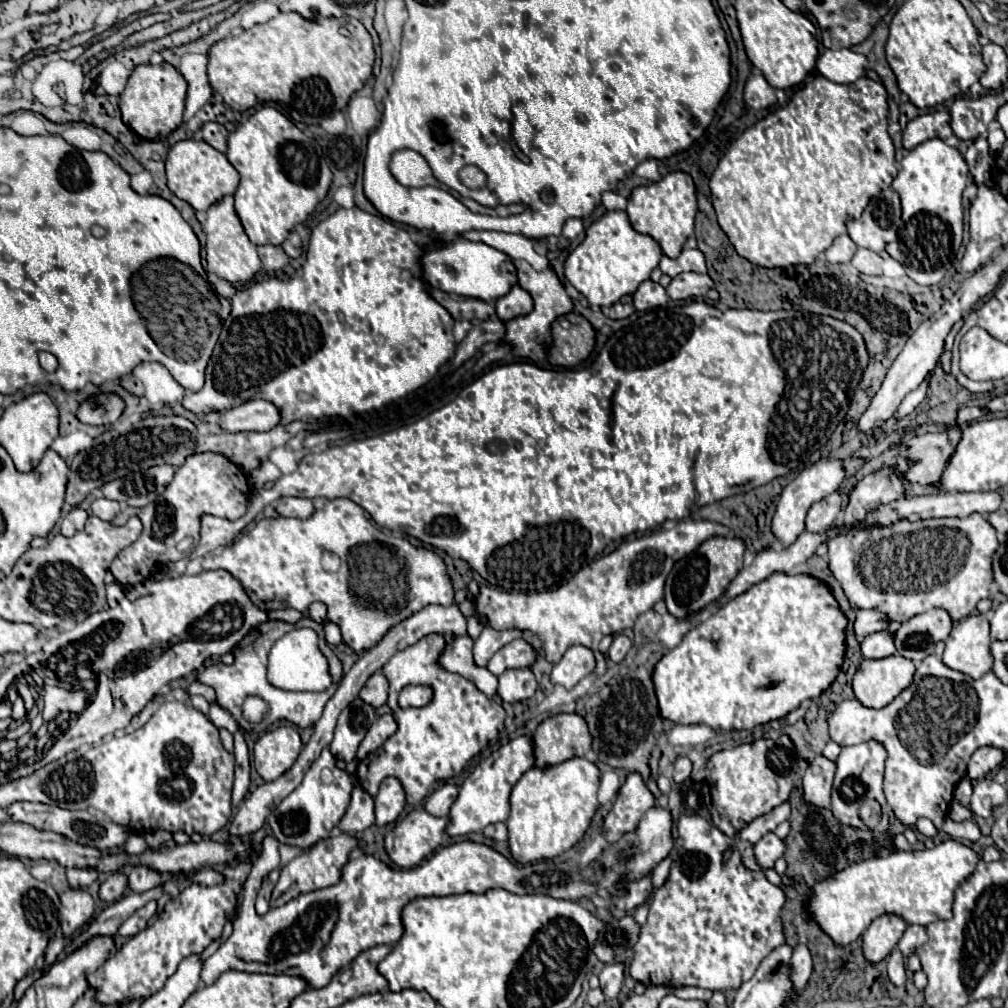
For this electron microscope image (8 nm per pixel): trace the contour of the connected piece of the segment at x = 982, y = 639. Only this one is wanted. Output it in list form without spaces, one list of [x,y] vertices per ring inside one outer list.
[[[983,614],[969,616],[953,626],[943,652],[943,662],[971,678],[981,678],[993,666],[989,650],[989,622]]]

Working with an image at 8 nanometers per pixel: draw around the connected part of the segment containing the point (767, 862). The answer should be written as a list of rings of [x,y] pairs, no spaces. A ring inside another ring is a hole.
[[[769,832],[769,834],[765,834],[765,836],[753,846],[753,850],[755,850],[755,860],[757,860],[757,864],[759,864],[763,870],[769,870],[769,868],[773,868],[775,860],[783,856],[785,844],[783,844],[773,832]]]

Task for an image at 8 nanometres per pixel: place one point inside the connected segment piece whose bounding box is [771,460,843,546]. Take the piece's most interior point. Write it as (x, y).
(823, 478)

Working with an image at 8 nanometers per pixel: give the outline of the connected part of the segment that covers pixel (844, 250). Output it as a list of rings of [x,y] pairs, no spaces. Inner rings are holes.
[[[843,234],[843,236],[835,238],[831,248],[825,252],[825,258],[831,264],[847,264],[847,262],[851,262],[855,250],[857,250],[857,244],[847,234]]]

